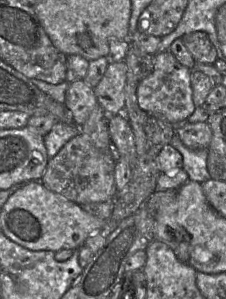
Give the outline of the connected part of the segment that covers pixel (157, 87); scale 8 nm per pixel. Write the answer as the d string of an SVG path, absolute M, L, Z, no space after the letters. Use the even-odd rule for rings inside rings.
M159 51L154 55L154 68L138 86L137 100L140 108L147 112L159 113L172 125L185 122L196 106L193 102L191 87L191 69L180 64L169 51Z

